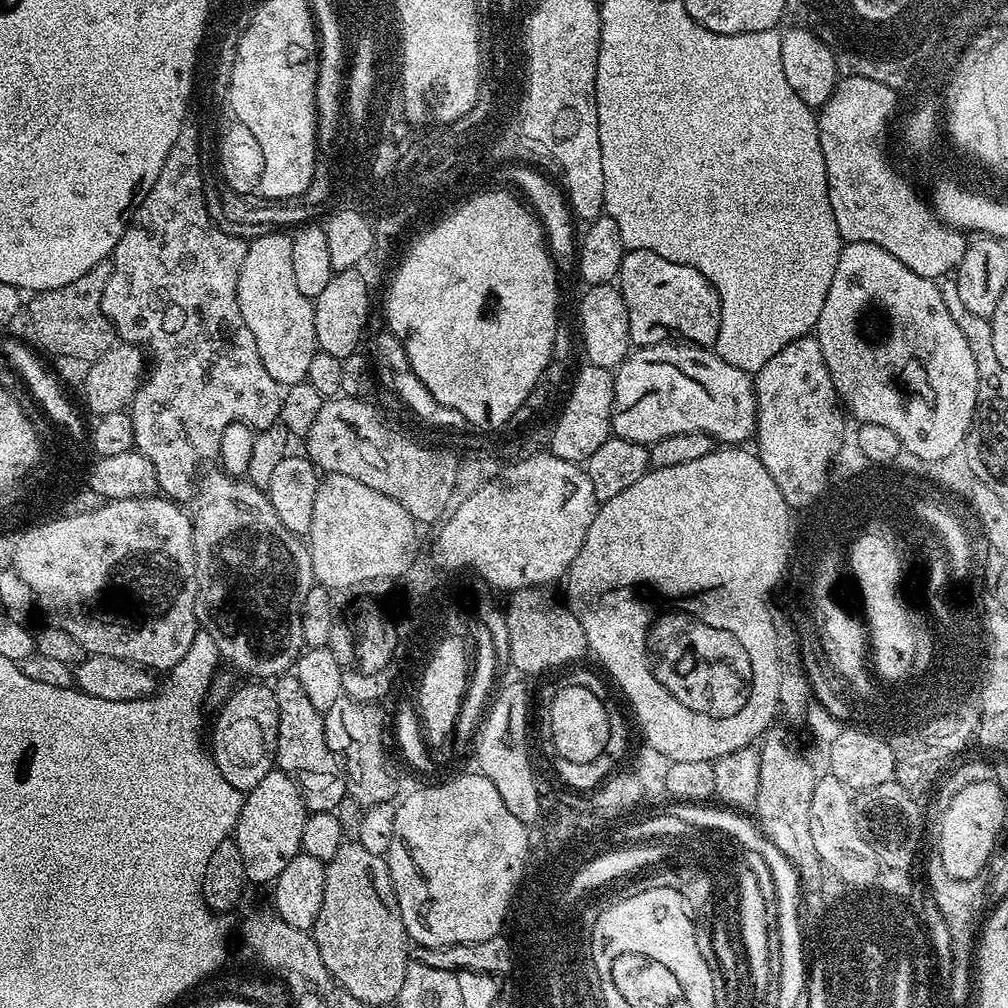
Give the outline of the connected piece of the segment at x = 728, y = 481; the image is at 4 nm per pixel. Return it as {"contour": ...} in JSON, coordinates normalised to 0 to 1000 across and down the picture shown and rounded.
{"contour":[[[714,442],[704,450],[700,450],[700,454],[692,454],[692,458],[680,458],[678,462],[647,464],[640,472],[633,474],[633,478],[629,478],[629,482],[624,482],[622,486],[617,486],[617,490],[598,497],[591,505],[589,518],[585,518],[585,522],[581,526],[581,538],[577,538],[577,546],[573,546],[573,554],[569,554],[569,558],[563,563],[562,568],[562,576],[563,575],[562,598],[564,605],[569,609],[569,613],[573,613],[573,617],[581,629],[583,647],[586,650],[591,650],[592,657],[611,674],[612,681],[619,686],[620,692],[627,697],[627,702],[631,705],[631,714],[635,717],[636,724],[639,725],[641,738],[655,745],[665,755],[707,755],[712,753],[716,748],[724,748],[724,744],[743,741],[747,736],[753,735],[758,727],[767,721],[769,714],[766,713],[772,710],[772,703],[775,701],[774,693],[772,692],[772,673],[774,672],[772,629],[768,629],[768,613],[766,612],[766,607],[757,597],[761,594],[762,584],[766,583],[771,571],[774,571],[774,564],[778,560],[779,548],[782,548],[782,518],[778,507],[781,498],[780,494],[776,494],[776,486],[772,486],[768,474],[764,474],[760,462],[756,462],[753,452],[750,451],[749,447],[742,445],[741,448],[740,445],[741,443],[738,442]]]}

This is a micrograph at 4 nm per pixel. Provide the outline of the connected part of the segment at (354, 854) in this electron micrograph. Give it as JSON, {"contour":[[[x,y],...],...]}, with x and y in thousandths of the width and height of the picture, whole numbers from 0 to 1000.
{"contour":[[[343,835],[335,847],[324,854],[319,903],[315,903],[309,929],[315,938],[323,962],[346,989],[349,987],[357,996],[385,996],[396,989],[399,974],[403,974],[407,934],[382,850],[367,847],[367,843],[363,843],[363,839],[356,835]]]}

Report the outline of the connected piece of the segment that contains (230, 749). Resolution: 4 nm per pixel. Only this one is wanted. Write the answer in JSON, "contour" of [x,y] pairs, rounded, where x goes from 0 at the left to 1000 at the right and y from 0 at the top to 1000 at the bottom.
{"contour":[[[244,677],[239,683],[234,683],[226,690],[226,695],[218,702],[214,710],[214,719],[208,722],[208,745],[214,755],[216,764],[224,776],[228,776],[239,784],[256,780],[264,768],[272,764],[274,756],[274,733],[276,732],[276,696],[272,696],[269,682],[262,677]]]}

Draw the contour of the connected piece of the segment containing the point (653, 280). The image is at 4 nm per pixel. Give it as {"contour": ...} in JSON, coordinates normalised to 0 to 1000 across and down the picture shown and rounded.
{"contour":[[[645,248],[620,249],[613,275],[613,285],[621,300],[621,312],[625,315],[625,335],[628,342],[642,343],[652,336],[651,324],[672,329],[676,338],[688,343],[709,342],[714,326],[714,297],[708,284],[692,268],[680,262],[665,260]]]}

